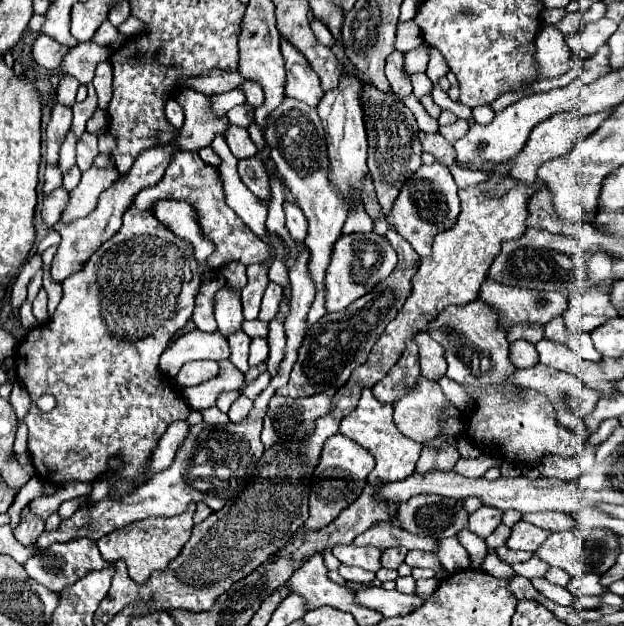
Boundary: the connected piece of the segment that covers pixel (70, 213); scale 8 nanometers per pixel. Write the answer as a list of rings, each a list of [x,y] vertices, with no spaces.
[[[91,166],[87,172],[83,172],[81,182],[69,192],[71,200],[67,210],[63,212],[63,222],[73,222],[77,218],[83,218],[85,214],[93,212],[97,206],[97,198],[101,192],[113,186],[119,172],[117,168],[95,168]]]

